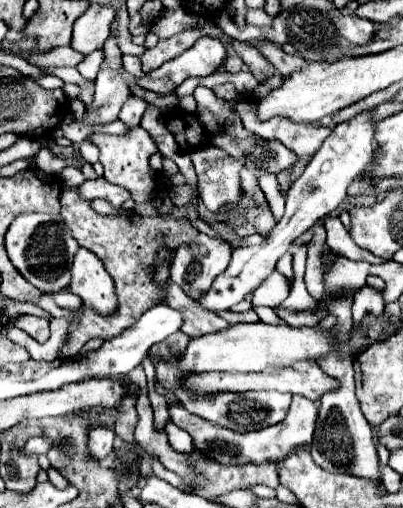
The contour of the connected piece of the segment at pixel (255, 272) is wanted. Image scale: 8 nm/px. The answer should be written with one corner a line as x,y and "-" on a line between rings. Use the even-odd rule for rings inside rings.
367,111
351,117
349,121
339,123
333,129
333,133
325,139
323,147
317,151
313,161
305,167
303,175
287,191
285,215
275,225
271,235
261,245
235,249
227,271
223,271
223,275
219,275
219,279
215,279
211,291
199,303
203,307
211,309
211,311
231,309
247,293
255,291
259,287
259,283
275,269
277,259
283,253
289,251
289,247
295,243
295,239
301,233
305,233
315,223
315,219
323,219
325,213
331,213
333,209
337,209
341,205
341,201
347,195
349,183
353,181
353,177
357,177
359,173
365,171
365,167
367,167
367,163
371,159
373,135
375,135
375,125
371,123
371,117
369,117

